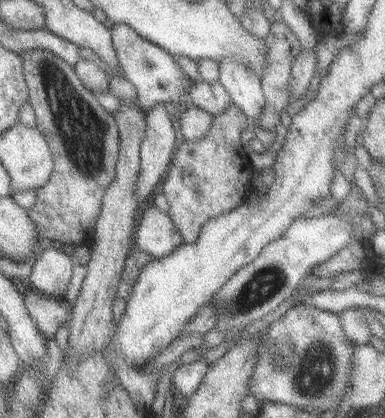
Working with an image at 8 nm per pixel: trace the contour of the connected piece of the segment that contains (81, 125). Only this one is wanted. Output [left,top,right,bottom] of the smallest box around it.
[20,49,118,249]

